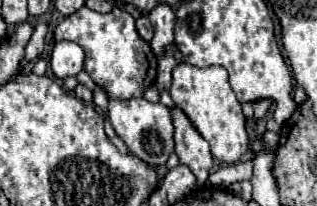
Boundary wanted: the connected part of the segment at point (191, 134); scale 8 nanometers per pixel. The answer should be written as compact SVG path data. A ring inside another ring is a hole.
M175 107L171 113L175 123L175 153L179 161L193 171L193 175L197 177L197 185L205 187L209 185L209 171L215 165L209 143L197 133L197 129L191 125L185 113L181 113L179 107Z

